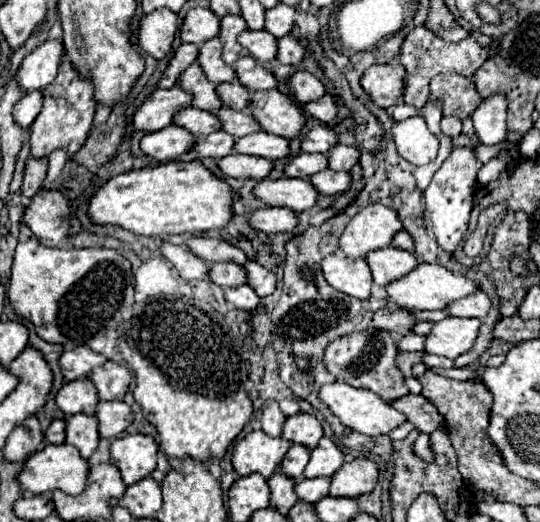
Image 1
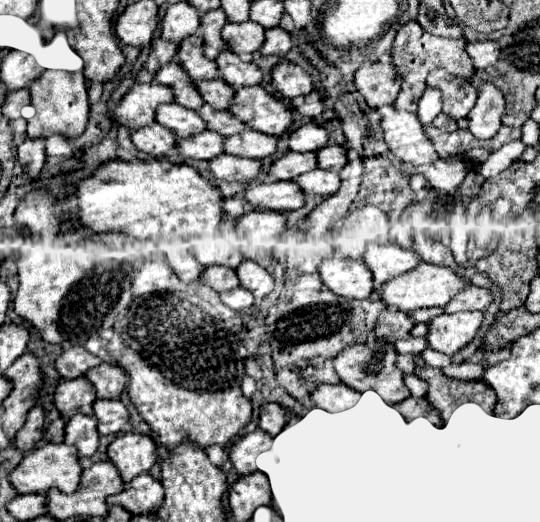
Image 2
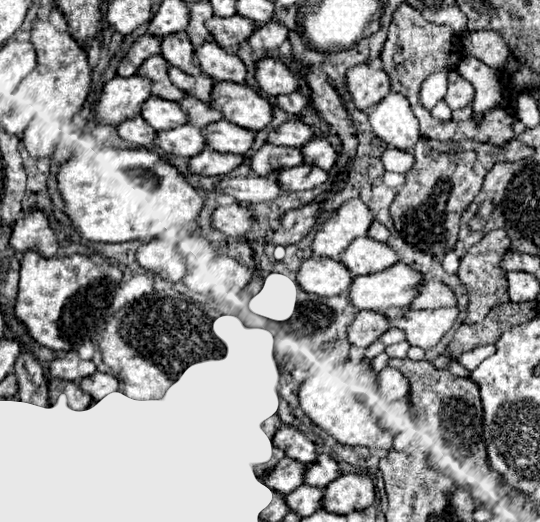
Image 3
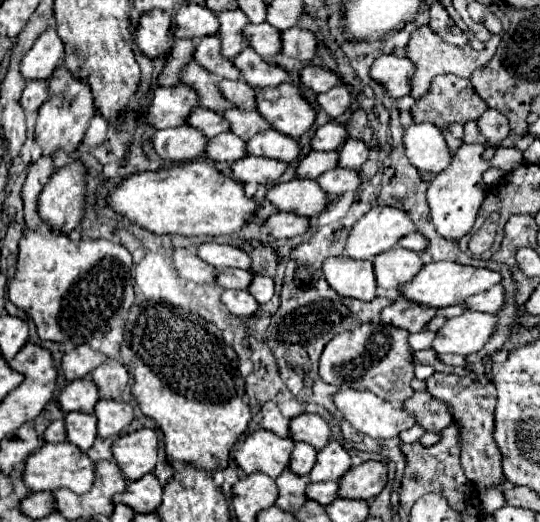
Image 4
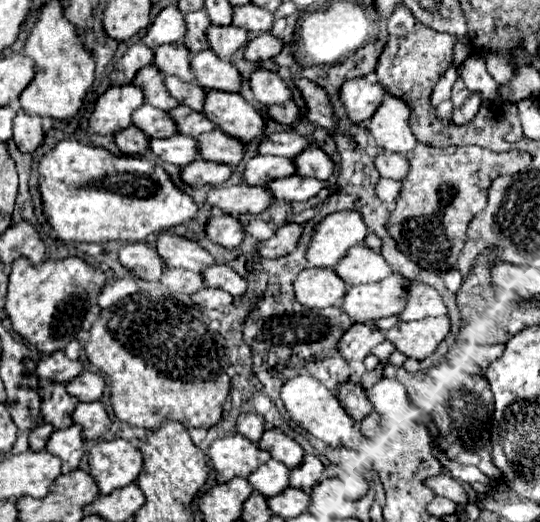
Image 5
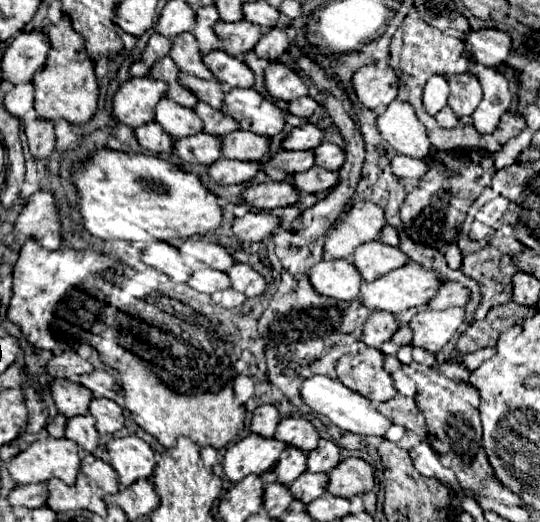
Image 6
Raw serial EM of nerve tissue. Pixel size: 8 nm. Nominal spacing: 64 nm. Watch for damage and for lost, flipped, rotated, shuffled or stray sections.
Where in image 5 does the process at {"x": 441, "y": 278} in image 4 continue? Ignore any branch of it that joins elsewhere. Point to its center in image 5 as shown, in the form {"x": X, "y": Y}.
{"x": 364, "y": 302}

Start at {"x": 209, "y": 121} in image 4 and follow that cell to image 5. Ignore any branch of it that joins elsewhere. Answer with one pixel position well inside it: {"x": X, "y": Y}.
{"x": 153, "y": 121}

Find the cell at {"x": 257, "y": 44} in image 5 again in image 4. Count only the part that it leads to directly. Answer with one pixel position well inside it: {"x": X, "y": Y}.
{"x": 298, "y": 43}

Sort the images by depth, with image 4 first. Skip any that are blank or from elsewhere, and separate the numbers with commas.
4, 1, 2, 6, 3, 5

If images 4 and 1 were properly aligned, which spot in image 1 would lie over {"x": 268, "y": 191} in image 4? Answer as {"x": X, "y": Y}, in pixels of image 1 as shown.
{"x": 265, "y": 188}

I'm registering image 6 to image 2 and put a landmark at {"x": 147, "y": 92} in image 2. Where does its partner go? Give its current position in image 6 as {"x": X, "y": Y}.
{"x": 152, "y": 89}

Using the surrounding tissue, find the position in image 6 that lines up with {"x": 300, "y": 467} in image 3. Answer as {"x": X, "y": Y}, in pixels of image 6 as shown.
{"x": 298, "y": 457}

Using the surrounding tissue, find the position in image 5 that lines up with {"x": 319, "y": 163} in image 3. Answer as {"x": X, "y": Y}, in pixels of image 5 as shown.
{"x": 321, "y": 173}

